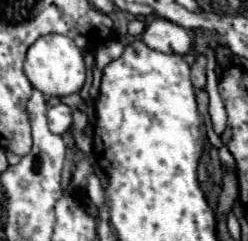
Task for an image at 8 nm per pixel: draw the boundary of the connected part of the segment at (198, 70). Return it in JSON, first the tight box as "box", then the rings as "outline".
{"box":[192,55,206,89],"outline":[[[198,55],[192,65],[192,81],[200,89],[200,83],[206,83],[206,59],[204,55]]]}

